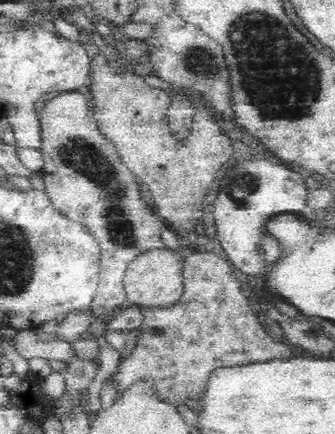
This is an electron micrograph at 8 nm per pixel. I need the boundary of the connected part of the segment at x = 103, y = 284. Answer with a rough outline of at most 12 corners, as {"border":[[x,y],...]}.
{"border":[[82,90],[39,114],[53,208],[99,244],[98,320],[168,224]]}

